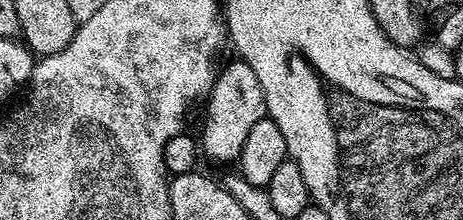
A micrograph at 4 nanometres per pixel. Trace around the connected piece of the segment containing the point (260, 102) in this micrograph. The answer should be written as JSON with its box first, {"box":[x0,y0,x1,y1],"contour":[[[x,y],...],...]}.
{"box":[199,59,266,162],"contour":[[[233,59],[230,65],[225,65],[222,69],[220,66],[204,105],[205,122],[201,125],[201,133],[199,132],[200,152],[204,156],[206,153],[213,161],[236,162],[251,127],[255,127],[260,117],[266,116],[263,87],[259,87],[255,71],[251,71],[251,67],[247,67],[247,63],[240,59]]]}

